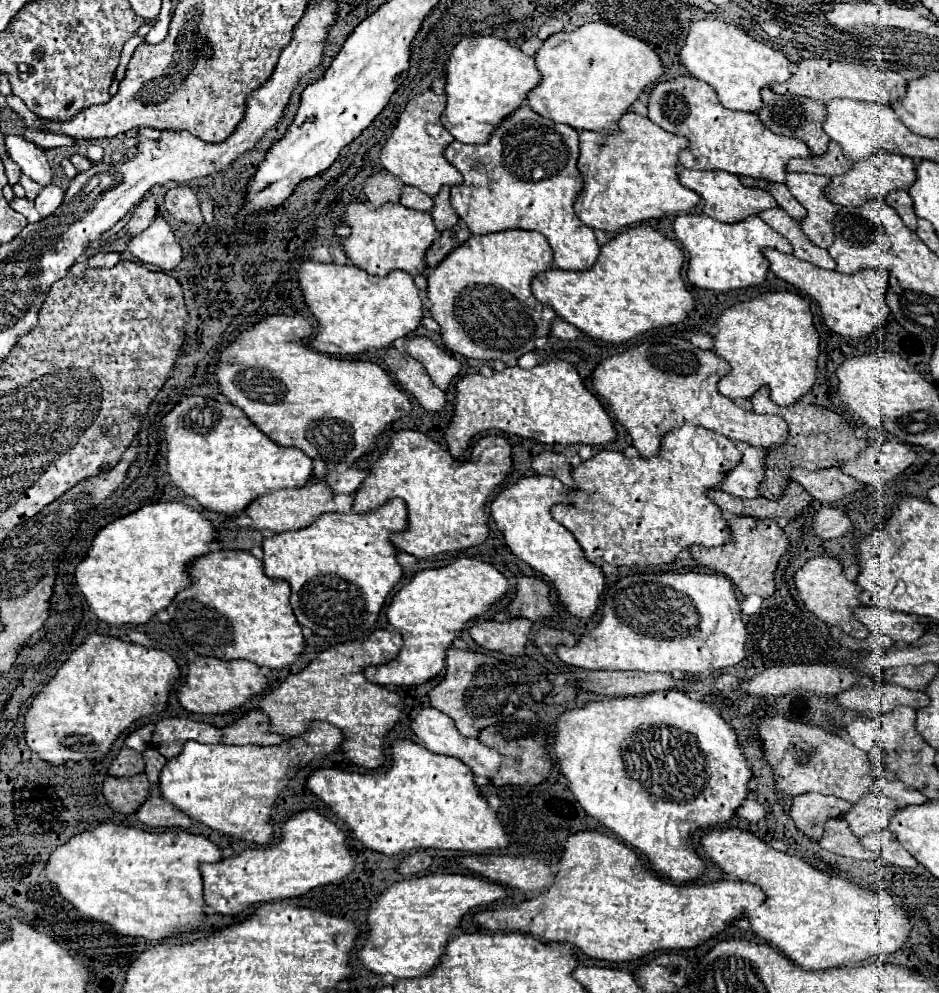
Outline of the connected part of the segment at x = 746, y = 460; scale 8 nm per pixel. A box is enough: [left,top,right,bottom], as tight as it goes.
[718,446,764,498]

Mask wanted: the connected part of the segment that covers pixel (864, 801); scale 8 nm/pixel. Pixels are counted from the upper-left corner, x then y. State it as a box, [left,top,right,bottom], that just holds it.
[842,794,898,836]

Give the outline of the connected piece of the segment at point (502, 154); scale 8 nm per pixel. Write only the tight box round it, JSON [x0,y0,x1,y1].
[444,106,600,270]

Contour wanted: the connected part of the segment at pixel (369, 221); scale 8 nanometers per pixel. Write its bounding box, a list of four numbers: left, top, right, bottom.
[340,202,440,276]

